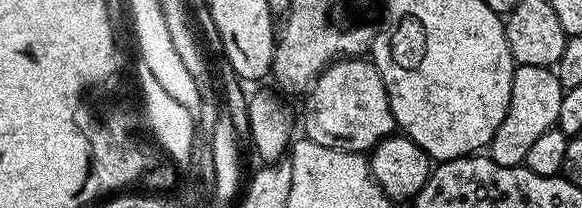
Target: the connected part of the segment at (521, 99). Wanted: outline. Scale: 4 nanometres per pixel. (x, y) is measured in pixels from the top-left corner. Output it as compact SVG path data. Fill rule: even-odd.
M525 64L517 66L514 70L514 82L510 86L510 106L506 110L506 118L502 126L498 126L486 149L490 159L498 162L498 166L521 167L531 144L541 134L546 134L546 130L557 127L564 94L565 90L552 68Z

